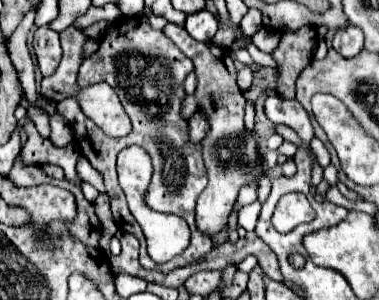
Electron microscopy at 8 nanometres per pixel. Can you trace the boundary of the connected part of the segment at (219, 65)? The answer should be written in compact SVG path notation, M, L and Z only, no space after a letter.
M166 24L164 30L166 30L166 36L192 60L197 78L194 96L200 104L200 112L206 114L210 122L210 132L202 140L202 146L204 146L202 154L208 170L208 186L204 188L204 192L198 196L198 202L196 202L196 226L202 234L214 236L220 230L224 230L224 224L228 222L232 206L238 198L240 186L260 176L260 164L256 154L256 134L244 130L242 118L244 118L246 100L236 84L236 68L228 50L222 50L220 46L214 46L214 44L202 44L194 40L184 28L174 24Z

